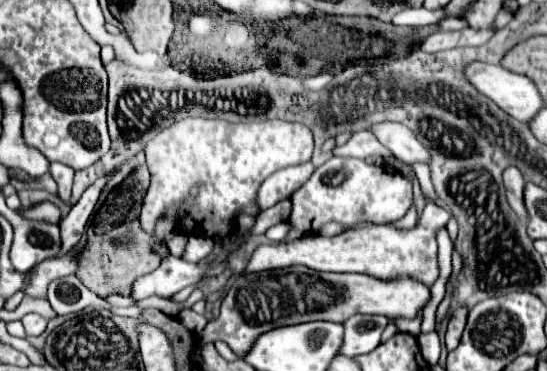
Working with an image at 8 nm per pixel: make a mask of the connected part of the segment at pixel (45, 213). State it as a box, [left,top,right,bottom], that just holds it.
[21,201,59,223]

